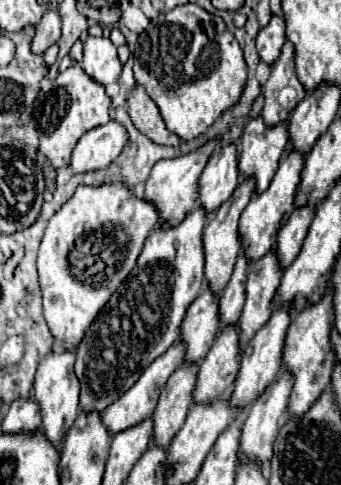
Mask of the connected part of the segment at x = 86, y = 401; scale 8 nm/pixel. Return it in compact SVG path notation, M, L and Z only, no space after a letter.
M198 206L176 226L156 226L146 238L136 268L90 324L86 336L76 346L76 376L82 384L82 410L106 410L122 392L134 386L150 362L180 338L180 324L186 316L186 308L202 292L206 280L202 252L206 216L206 210Z

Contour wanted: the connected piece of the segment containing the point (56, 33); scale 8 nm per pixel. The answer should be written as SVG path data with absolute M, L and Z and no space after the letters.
M46 12L46 16L42 16L40 24L36 26L36 36L32 40L32 52L44 54L58 38L60 38L60 14Z

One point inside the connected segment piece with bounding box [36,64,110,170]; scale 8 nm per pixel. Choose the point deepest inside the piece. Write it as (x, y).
(76, 104)

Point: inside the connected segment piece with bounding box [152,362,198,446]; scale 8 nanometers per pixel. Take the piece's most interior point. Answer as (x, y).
(176, 397)

